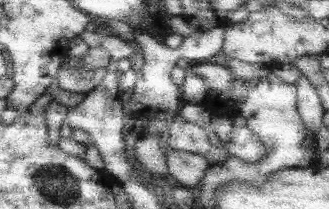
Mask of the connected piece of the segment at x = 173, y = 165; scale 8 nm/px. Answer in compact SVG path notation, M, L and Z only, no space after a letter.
M167 145L167 166L169 179L174 179L177 185L195 187L202 181L210 163L206 158L183 151L174 151Z

